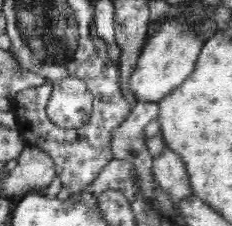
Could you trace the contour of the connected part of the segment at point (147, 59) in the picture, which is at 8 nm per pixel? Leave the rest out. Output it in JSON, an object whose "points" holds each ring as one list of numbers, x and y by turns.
{"points":[[180,18,165,22,160,26,159,31,146,41,127,88,131,88,137,102,162,101,193,73,203,46,203,40]]}

